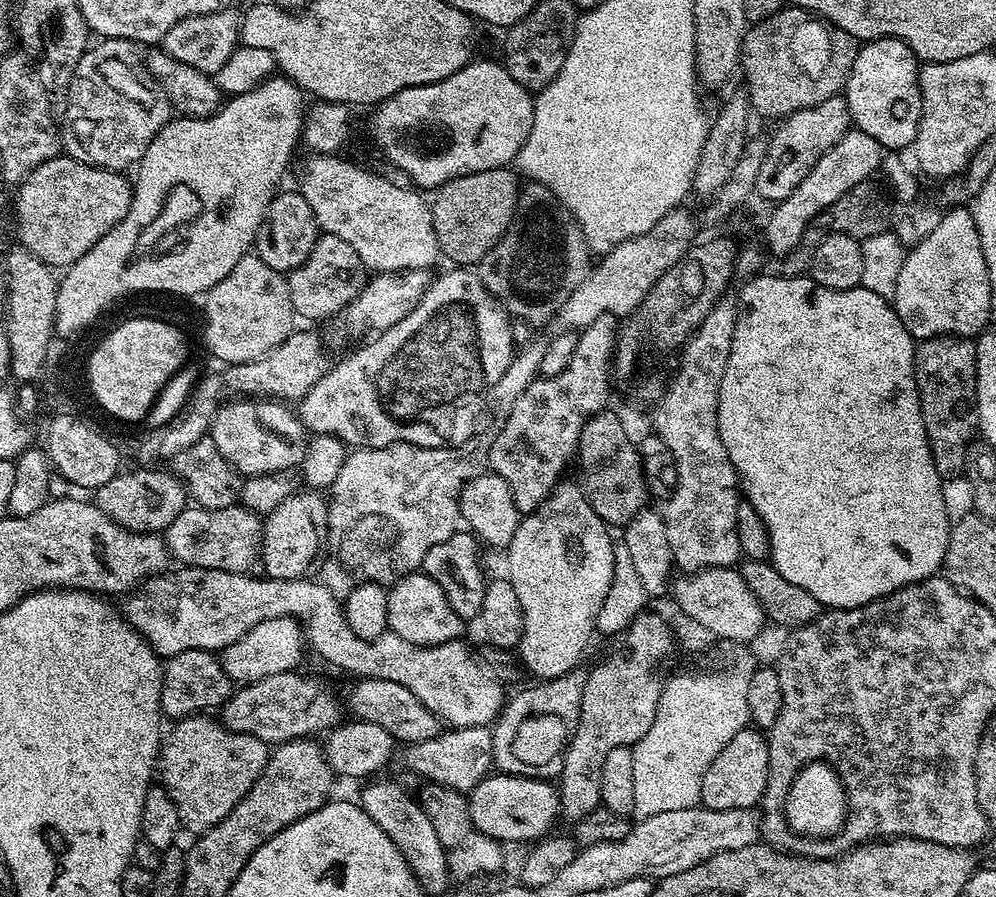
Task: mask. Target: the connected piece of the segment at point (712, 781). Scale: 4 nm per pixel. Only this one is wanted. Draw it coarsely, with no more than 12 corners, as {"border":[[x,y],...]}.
{"border":[[743,728],[710,762],[700,804],[756,808],[768,741]]}

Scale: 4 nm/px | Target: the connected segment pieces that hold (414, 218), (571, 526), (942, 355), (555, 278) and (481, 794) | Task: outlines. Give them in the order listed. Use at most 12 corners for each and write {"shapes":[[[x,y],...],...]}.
{"shapes":[[[340,154],[298,191],[376,274],[441,259],[429,201]],[[579,483],[521,519],[506,579],[537,681],[581,663],[616,544]],[[976,342],[916,344],[934,466],[965,471],[978,432]],[[545,184],[478,275],[509,317],[544,324],[588,277],[584,232]],[[489,774],[467,793],[473,829],[535,842],[561,815],[547,779]]]}

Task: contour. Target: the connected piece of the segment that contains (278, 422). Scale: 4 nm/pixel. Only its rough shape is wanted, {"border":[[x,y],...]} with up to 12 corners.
{"border":[[232,398],[210,429],[244,478],[299,469],[310,436],[287,403]]}

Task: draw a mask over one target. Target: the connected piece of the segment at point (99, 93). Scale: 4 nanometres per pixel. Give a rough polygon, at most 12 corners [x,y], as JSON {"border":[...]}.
{"border":[[104,38],[68,83],[62,148],[128,170],[168,123],[133,41]]}

